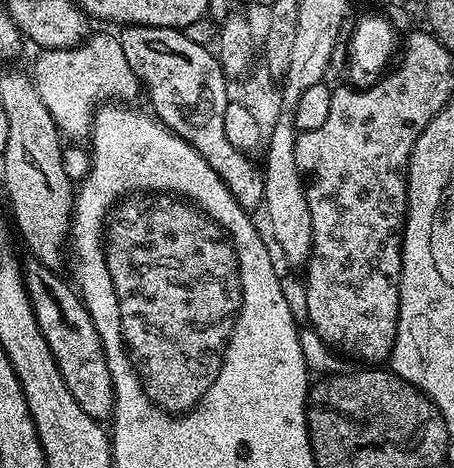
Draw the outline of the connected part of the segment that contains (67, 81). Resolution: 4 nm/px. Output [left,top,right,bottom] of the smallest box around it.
[31,34,138,141]

